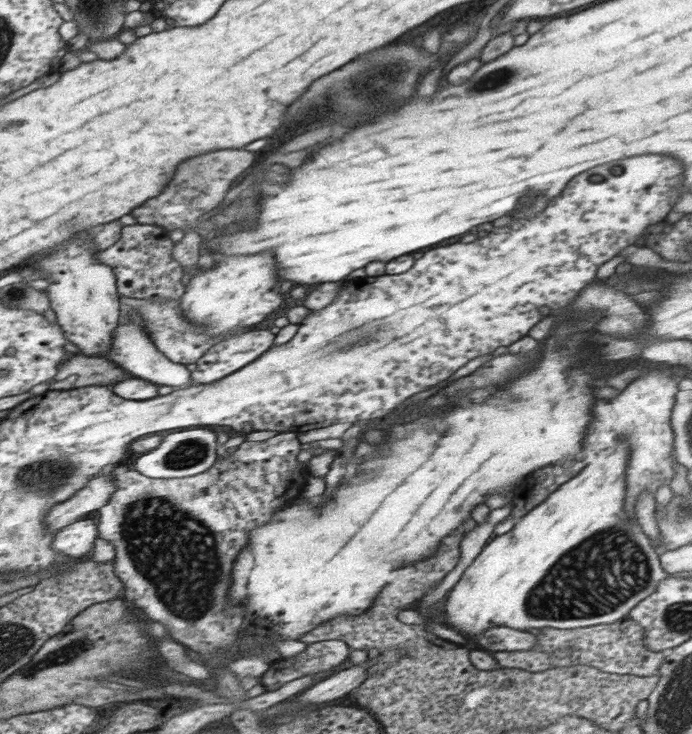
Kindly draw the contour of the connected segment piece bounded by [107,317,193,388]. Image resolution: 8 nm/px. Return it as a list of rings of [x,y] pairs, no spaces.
[[[121,318],[121,324],[116,330],[113,348],[107,357],[132,373],[133,376],[143,380],[163,386],[177,386],[177,388],[193,386],[193,375],[189,368],[184,364],[177,364],[169,360],[151,341],[151,337],[147,336],[146,330],[143,330],[143,327],[132,324],[126,318]]]

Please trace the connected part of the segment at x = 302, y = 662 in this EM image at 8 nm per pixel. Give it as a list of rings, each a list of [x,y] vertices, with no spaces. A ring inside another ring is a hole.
[[[339,640],[309,643],[301,654],[269,663],[267,670],[259,676],[259,684],[265,692],[277,690],[289,680],[335,670],[347,658],[347,654],[347,644]]]

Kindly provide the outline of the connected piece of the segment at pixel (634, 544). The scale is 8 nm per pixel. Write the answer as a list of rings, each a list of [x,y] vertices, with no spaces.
[[[625,442],[599,450],[577,478],[561,484],[561,490],[553,490],[505,534],[495,536],[485,544],[449,589],[441,624],[455,630],[466,642],[476,642],[477,636],[493,626],[509,626],[521,631],[528,628],[565,630],[608,625],[625,619],[637,604],[655,592],[657,584],[667,576],[641,528],[621,510],[625,460]]]

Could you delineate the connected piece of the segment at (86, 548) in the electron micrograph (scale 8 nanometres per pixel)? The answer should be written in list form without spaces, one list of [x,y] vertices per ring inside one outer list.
[[[81,519],[57,532],[52,546],[71,555],[75,559],[89,558],[95,550],[95,544],[100,538],[99,527],[95,520]]]

